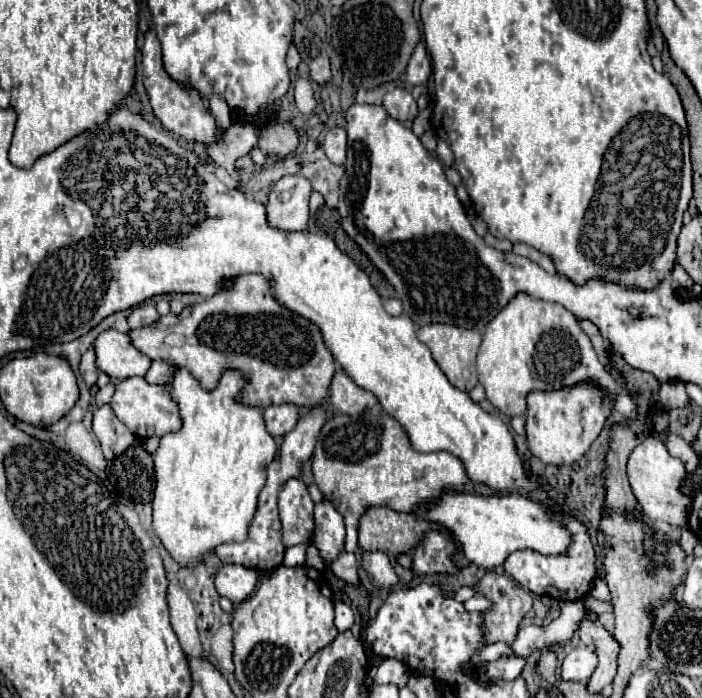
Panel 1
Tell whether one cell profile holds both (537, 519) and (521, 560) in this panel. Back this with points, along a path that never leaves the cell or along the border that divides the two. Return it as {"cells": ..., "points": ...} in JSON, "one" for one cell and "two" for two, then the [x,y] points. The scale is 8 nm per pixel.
{"cells":"two","points":[[501,568],[506,559],[516,551],[532,550],[540,552],[545,556],[566,555]]}

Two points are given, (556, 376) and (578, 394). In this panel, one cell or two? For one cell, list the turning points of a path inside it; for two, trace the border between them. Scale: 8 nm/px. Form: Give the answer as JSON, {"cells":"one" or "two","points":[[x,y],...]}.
{"cells":"two","points":[[524,415],[527,409],[526,399],[528,393],[532,391],[553,391],[560,390],[562,387],[571,387],[581,382],[596,382],[612,395]]}

